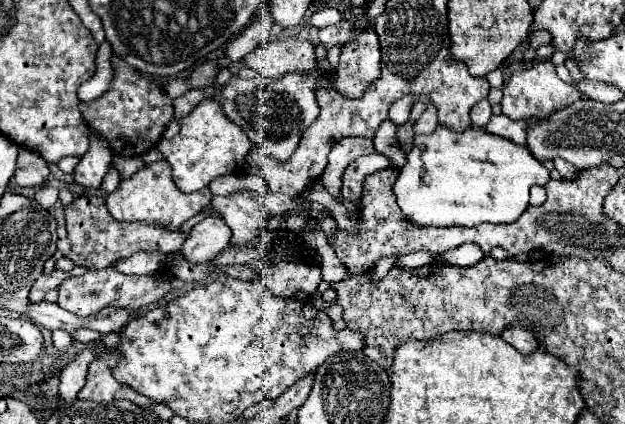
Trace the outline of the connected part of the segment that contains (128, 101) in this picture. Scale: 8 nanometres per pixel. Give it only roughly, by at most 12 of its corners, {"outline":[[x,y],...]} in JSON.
{"outline":[[112,55],[110,89],[80,103],[116,155],[140,155],[172,99]]}

